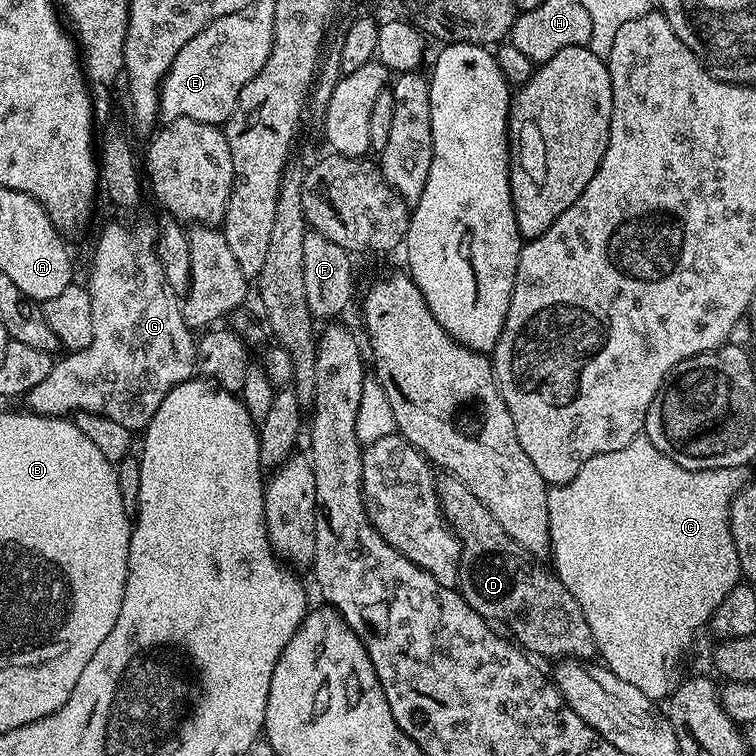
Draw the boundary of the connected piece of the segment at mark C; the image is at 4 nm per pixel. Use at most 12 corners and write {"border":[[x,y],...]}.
{"border":[[646,438],[548,490],[554,571],[652,700],[741,583],[749,469]]}

